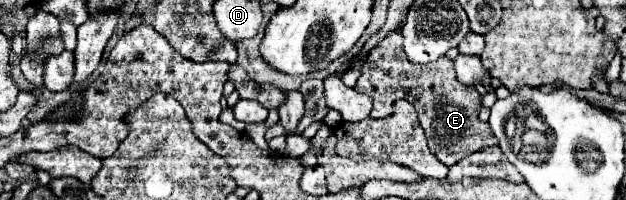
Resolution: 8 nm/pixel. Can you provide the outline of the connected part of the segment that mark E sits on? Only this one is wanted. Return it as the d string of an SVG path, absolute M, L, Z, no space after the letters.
M398 31L390 33L390 37L386 37L386 41L382 41L374 53L370 53L370 61L362 67L354 89L372 97L374 109L370 117L374 119L390 115L394 101L410 101L418 111L430 151L448 167L478 149L498 145L498 139L494 137L490 125L478 119L478 111L482 107L480 93L474 87L458 81L452 61L448 57L440 57L438 61L426 65L410 63L402 49L402 35Z

